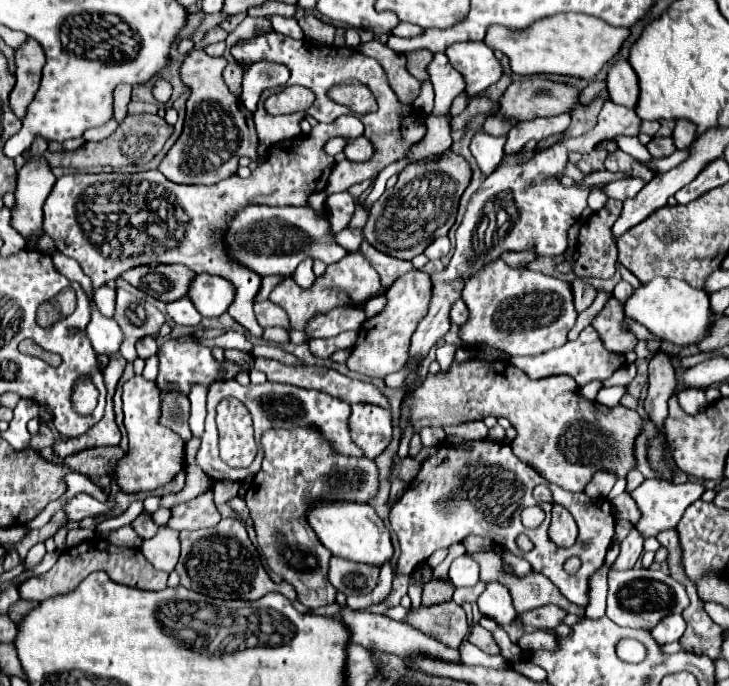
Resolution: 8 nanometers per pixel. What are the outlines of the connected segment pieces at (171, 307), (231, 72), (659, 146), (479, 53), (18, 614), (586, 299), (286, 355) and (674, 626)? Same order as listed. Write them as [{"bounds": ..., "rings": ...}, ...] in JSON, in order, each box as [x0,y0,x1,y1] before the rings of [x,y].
[{"bounds":[168,298,202,326],"rings":[[[182,298],[182,300],[168,304],[168,316],[176,324],[184,324],[184,326],[198,326],[202,320],[200,312],[196,310],[196,306],[192,306],[192,302],[188,298]]]},{"bounds":[224,64,242,98],"rings":[[[228,64],[224,68],[224,82],[230,88],[230,92],[234,92],[234,96],[240,98],[240,94],[242,94],[242,70],[238,64]]]},{"bounds":[648,138,672,158],"rings":[[[658,138],[648,142],[648,150],[652,158],[666,158],[672,154],[672,138]]]},{"bounds":[446,42,504,100],"rings":[[[484,42],[454,44],[446,56],[450,64],[464,76],[464,94],[468,100],[484,92],[488,86],[496,84],[504,74],[500,60]]]},{"bounds":[9,599,39,624],"rings":[[[19,599],[18,602],[13,604],[9,610],[10,618],[16,623],[19,624],[23,618],[31,611],[39,605],[37,602],[33,601],[25,601]]]},{"bounds":[572,278,598,312],"rings":[[[576,278],[572,282],[572,290],[574,290],[574,306],[578,312],[584,312],[594,302],[594,298],[598,294],[598,290],[592,284],[588,284],[580,278]]]},{"bounds":[252,342,306,366],"rings":[[[260,342],[258,346],[254,346],[252,356],[268,356],[268,358],[274,358],[274,360],[278,360],[278,362],[286,364],[286,366],[306,366],[306,364],[304,364],[300,358],[296,358],[294,354],[290,354],[290,352],[282,350],[280,346],[264,344],[264,342]]]},{"bounds":[652,614,686,644],"rings":[[[670,614],[670,618],[664,618],[662,622],[658,622],[658,626],[652,628],[654,638],[658,638],[658,642],[662,644],[680,640],[684,632],[686,632],[686,622],[680,614]]]}]

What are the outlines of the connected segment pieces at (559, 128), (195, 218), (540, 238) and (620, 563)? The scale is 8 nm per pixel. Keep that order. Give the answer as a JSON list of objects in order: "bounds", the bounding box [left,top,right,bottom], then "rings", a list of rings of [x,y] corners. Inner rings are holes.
[{"bounds":[504,114,570,154],"rings":[[[560,114],[552,118],[534,118],[530,122],[522,122],[506,134],[504,154],[520,152],[520,144],[528,140],[542,140],[542,138],[548,138],[550,134],[560,134],[568,126],[570,126],[570,114]]]},{"bounds":[44,114,362,338],"rings":[[[352,114],[342,116],[342,118],[338,118],[338,120],[332,122],[332,124],[316,124],[316,126],[312,128],[312,132],[310,132],[310,138],[300,138],[300,136],[298,136],[296,140],[286,140],[286,142],[282,142],[282,144],[274,144],[274,148],[268,150],[268,162],[262,164],[262,166],[258,166],[258,168],[252,172],[250,178],[242,180],[240,176],[234,176],[234,178],[230,176],[230,178],[226,178],[226,180],[222,180],[222,182],[218,182],[218,184],[212,184],[212,186],[194,186],[194,184],[188,186],[188,184],[176,184],[176,182],[170,182],[166,176],[162,176],[158,170],[150,170],[150,172],[144,172],[144,174],[72,174],[72,176],[62,176],[62,178],[56,180],[56,184],[54,184],[52,192],[50,192],[50,196],[48,196],[46,202],[44,202],[44,232],[54,240],[54,244],[58,246],[58,252],[68,254],[68,258],[78,260],[82,272],[92,280],[94,288],[100,288],[100,286],[102,286],[106,280],[110,280],[110,278],[118,278],[118,276],[122,276],[122,274],[124,274],[126,270],[130,270],[130,268],[136,268],[136,266],[150,266],[152,262],[154,262],[154,264],[182,264],[182,266],[190,268],[190,270],[196,272],[196,274],[218,274],[218,276],[230,280],[230,282],[236,286],[234,308],[230,308],[228,314],[230,314],[238,324],[242,324],[242,326],[244,326],[252,336],[262,338],[262,326],[258,326],[258,320],[256,320],[254,310],[252,310],[252,304],[254,304],[252,300],[254,300],[254,296],[256,296],[256,292],[258,292],[258,288],[260,288],[260,278],[258,278],[258,274],[254,274],[254,272],[250,272],[250,270],[246,270],[246,268],[242,268],[242,266],[230,262],[230,260],[224,256],[222,242],[220,242],[220,234],[224,232],[224,226],[226,226],[226,220],[224,220],[224,218],[230,216],[234,210],[246,206],[248,202],[266,202],[266,204],[270,204],[270,206],[288,206],[288,204],[292,204],[292,206],[300,206],[300,204],[306,204],[308,198],[310,198],[314,192],[322,192],[322,190],[326,188],[326,184],[328,184],[328,176],[330,176],[330,170],[334,168],[334,158],[322,154],[322,142],[326,142],[326,140],[332,138],[332,136],[360,136],[360,134],[362,134],[362,124],[360,124],[360,122],[356,120],[356,116],[352,116]],[[132,192],[160,192],[160,198],[164,198],[164,202],[170,202],[170,196],[172,196],[174,202],[176,202],[176,206],[180,204],[178,208],[182,210],[184,218],[188,218],[188,220],[186,220],[186,228],[184,228],[184,234],[180,236],[180,240],[178,240],[178,244],[170,244],[170,230],[172,230],[172,228],[168,226],[168,216],[166,216],[166,212],[160,212],[160,218],[158,218],[158,224],[160,224],[160,236],[154,236],[154,234],[150,234],[150,236],[138,236],[138,234],[136,234],[136,232],[148,232],[148,214],[144,212],[142,204],[134,204],[134,202],[132,202],[132,198],[136,198]],[[124,230],[132,230],[132,232],[128,232],[128,234],[136,234],[136,236],[122,236]]]},{"bounds":[410,100,640,358],"rings":[[[608,100],[602,112],[598,114],[596,128],[592,128],[584,136],[556,142],[552,148],[536,154],[524,164],[500,166],[494,174],[490,174],[490,178],[482,182],[482,186],[472,194],[464,220],[456,230],[456,250],[450,264],[442,272],[432,274],[434,294],[430,310],[414,332],[410,344],[410,358],[424,358],[428,350],[450,330],[450,308],[456,300],[462,298],[464,282],[476,272],[480,272],[486,264],[498,260],[504,252],[536,250],[538,256],[558,256],[568,248],[568,228],[580,218],[582,210],[586,208],[588,196],[588,192],[584,190],[564,188],[560,184],[560,174],[566,168],[568,154],[588,154],[592,152],[594,144],[604,140],[604,136],[638,136],[638,122],[640,118],[634,110],[626,110],[624,106],[618,106]]]},{"bounds":[612,530,644,570],"rings":[[[632,530],[632,532],[620,542],[620,554],[618,554],[618,558],[614,560],[612,570],[630,570],[630,568],[634,568],[636,560],[638,560],[640,554],[642,554],[642,542],[644,542],[644,538],[642,538],[636,530]]]}]

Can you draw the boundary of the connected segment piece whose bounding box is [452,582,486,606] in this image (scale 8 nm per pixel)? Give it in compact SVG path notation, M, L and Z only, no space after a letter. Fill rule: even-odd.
M482 582L482 584L476 584L476 586L472 586L472 588L456 588L456 592L454 592L454 602L456 604L464 604L464 602L470 602L470 604L474 604L476 600L478 600L478 596L484 592L484 588L486 588L486 584Z

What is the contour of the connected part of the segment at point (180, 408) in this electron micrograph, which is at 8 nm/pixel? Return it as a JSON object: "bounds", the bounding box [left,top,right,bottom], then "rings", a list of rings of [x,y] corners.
{"bounds":[160,394,192,442],"rings":[[[166,394],[162,396],[162,416],[160,424],[174,430],[184,442],[192,438],[188,428],[188,416],[190,416],[190,402],[178,394]]]}

